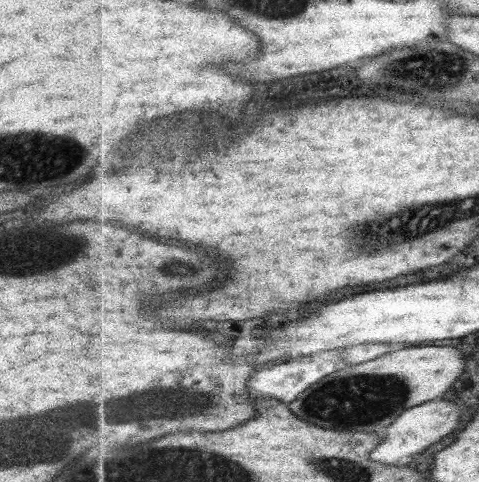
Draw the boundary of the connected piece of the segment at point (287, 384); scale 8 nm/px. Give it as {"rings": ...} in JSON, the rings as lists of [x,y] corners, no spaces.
{"rings":[[[345,348],[333,349],[329,351],[320,351],[315,355],[305,355],[305,357],[297,357],[289,359],[289,363],[281,363],[281,365],[275,365],[271,369],[263,369],[259,371],[251,383],[249,383],[249,389],[253,387],[255,393],[261,393],[263,395],[272,395],[275,399],[285,401],[285,403],[293,403],[295,399],[299,399],[299,395],[303,391],[309,389],[311,385],[315,385],[317,381],[321,381],[324,377],[331,375],[341,369],[347,367],[347,362],[343,360],[343,351]]]}

